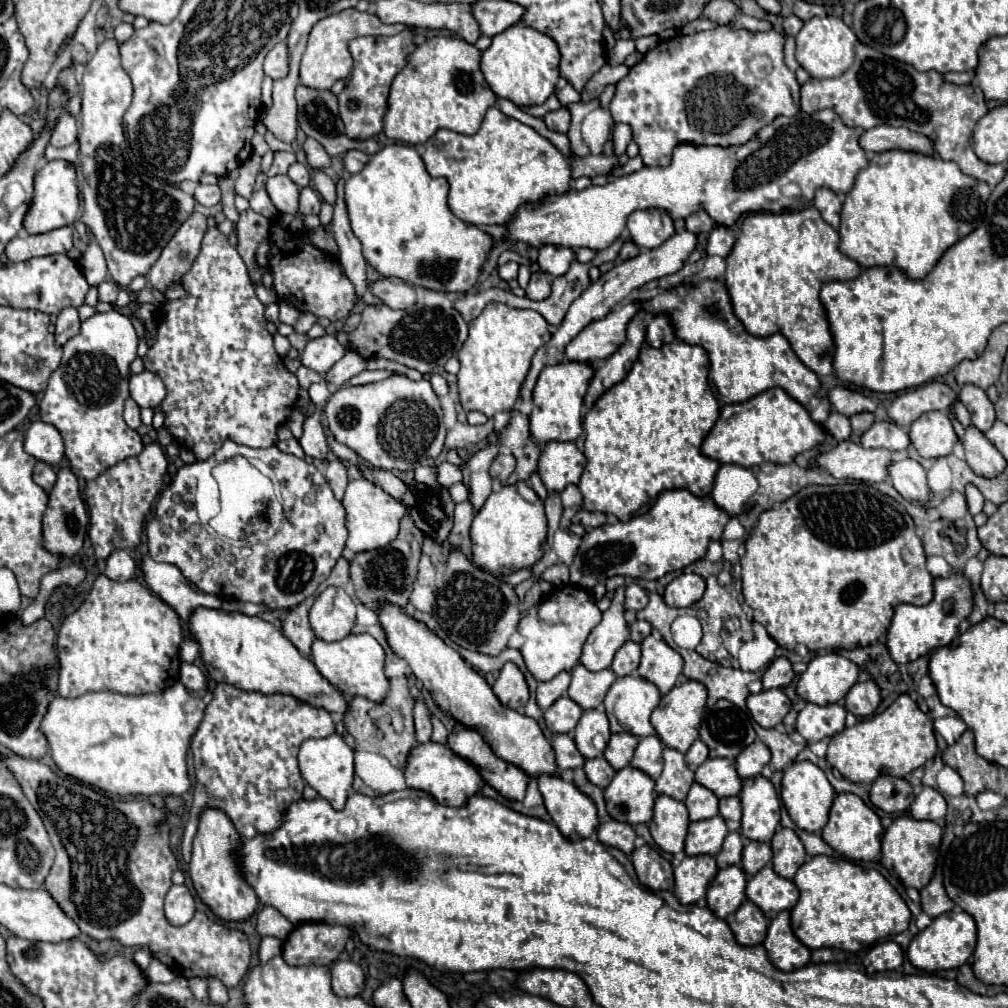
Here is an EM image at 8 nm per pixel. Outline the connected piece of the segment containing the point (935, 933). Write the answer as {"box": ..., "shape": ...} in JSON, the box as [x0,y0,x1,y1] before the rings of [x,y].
{"box":[907,910,977,972],"shape":[[[951,910],[951,912],[945,912],[945,914],[937,916],[937,918],[933,918],[931,926],[921,930],[911,940],[911,944],[907,948],[907,956],[909,956],[913,966],[929,970],[929,972],[959,968],[973,954],[975,942],[977,942],[977,926],[975,926],[973,916],[963,912],[963,910]]]}

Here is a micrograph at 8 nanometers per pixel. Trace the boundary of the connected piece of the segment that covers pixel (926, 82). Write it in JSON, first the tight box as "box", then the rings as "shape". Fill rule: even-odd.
{"box":[801,42,1005,188],"shape":[[[857,42],[855,62],[847,72],[831,80],[809,78],[801,86],[801,110],[813,114],[823,108],[831,108],[839,114],[843,124],[849,128],[867,130],[879,124],[889,124],[919,132],[933,142],[933,150],[939,158],[957,162],[965,174],[987,182],[991,188],[995,188],[995,184],[1005,176],[1005,164],[987,164],[979,160],[971,148],[973,126],[989,110],[979,86],[957,86],[945,82],[943,74],[935,70],[919,72],[905,62],[883,56],[881,52]]]}

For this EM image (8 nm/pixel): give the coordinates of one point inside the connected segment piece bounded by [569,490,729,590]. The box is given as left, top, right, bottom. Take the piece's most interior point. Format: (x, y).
(677, 530)

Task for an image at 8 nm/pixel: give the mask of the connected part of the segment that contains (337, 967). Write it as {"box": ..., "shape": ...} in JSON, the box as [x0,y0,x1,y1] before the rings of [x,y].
{"box":[331,960,365,998],"shape":[[[337,960],[331,966],[331,984],[341,998],[359,996],[365,990],[365,974],[353,960]]]}

